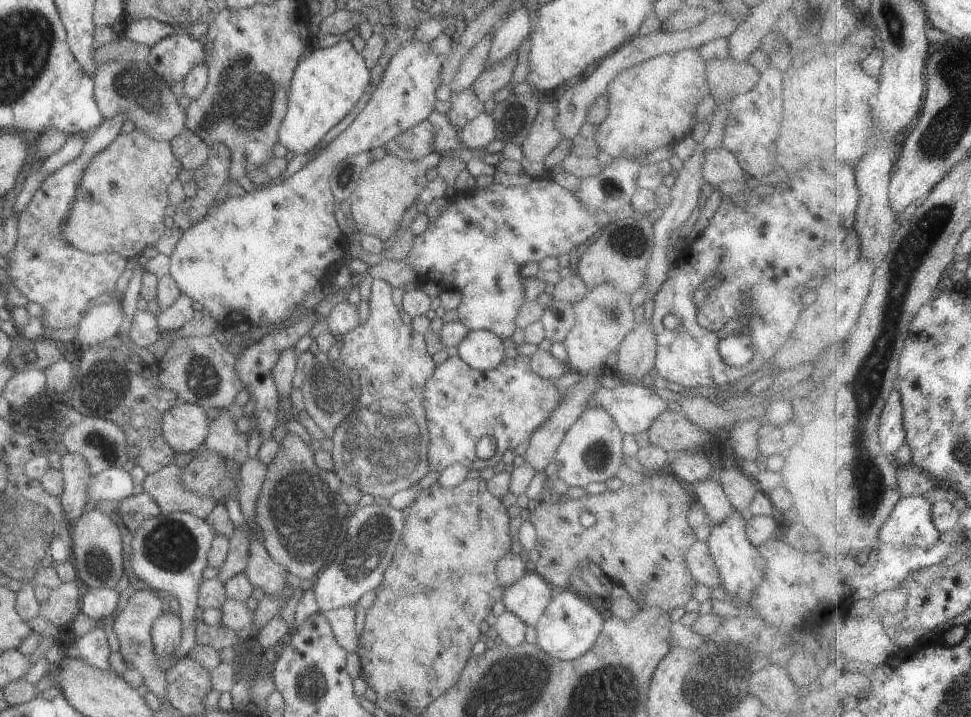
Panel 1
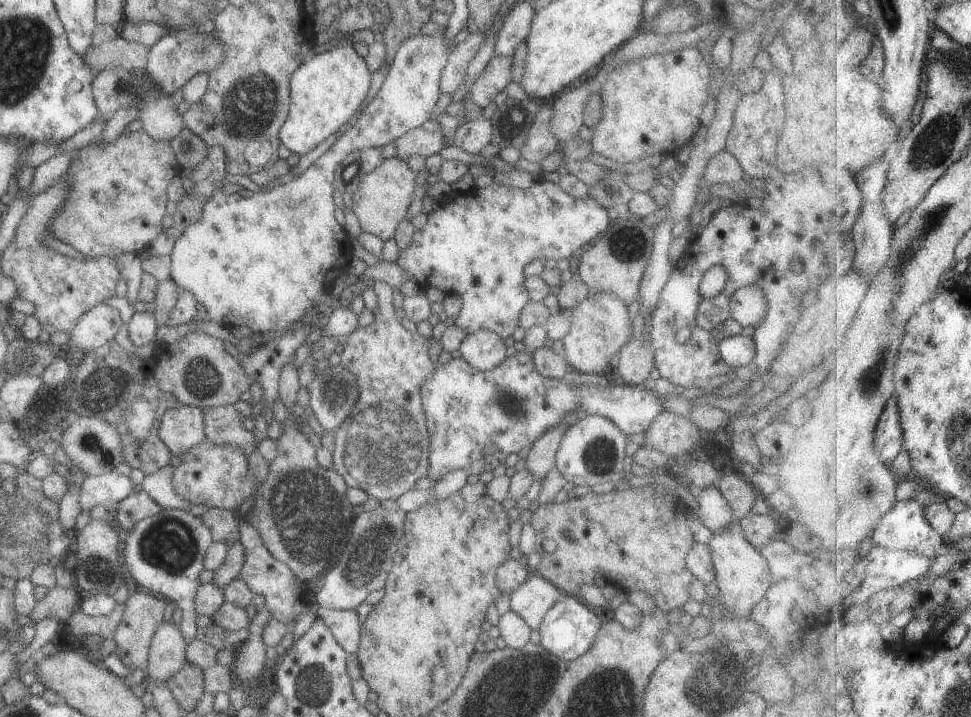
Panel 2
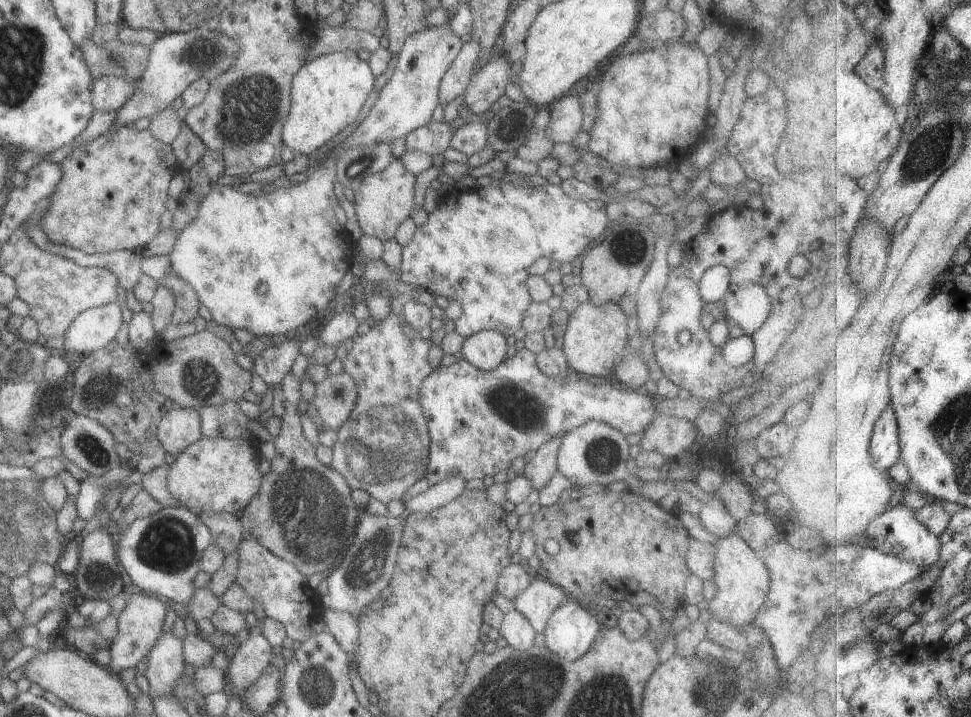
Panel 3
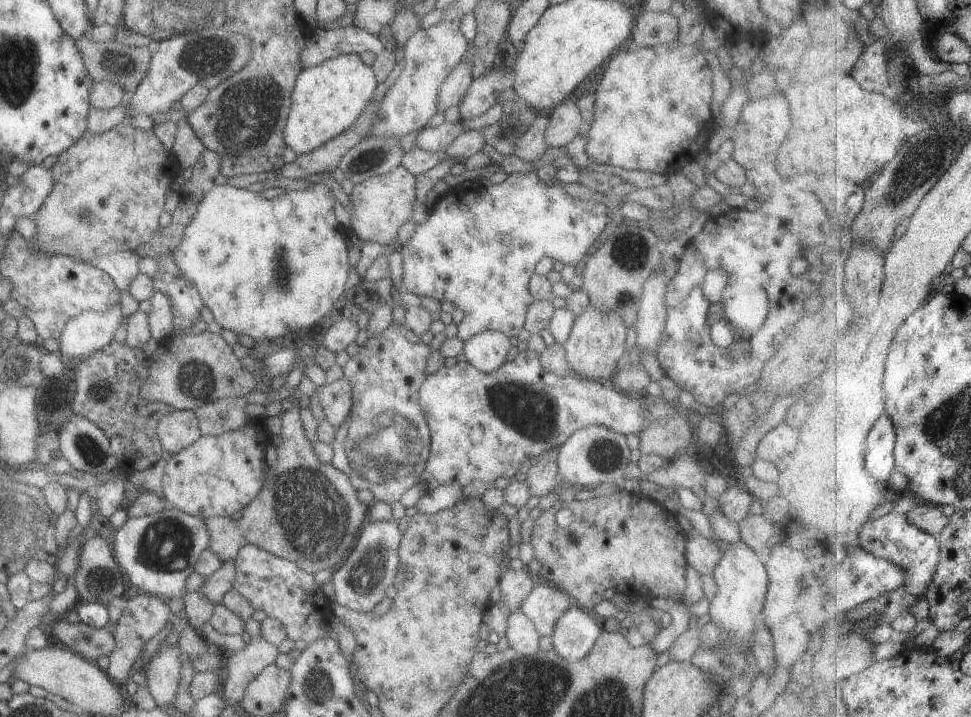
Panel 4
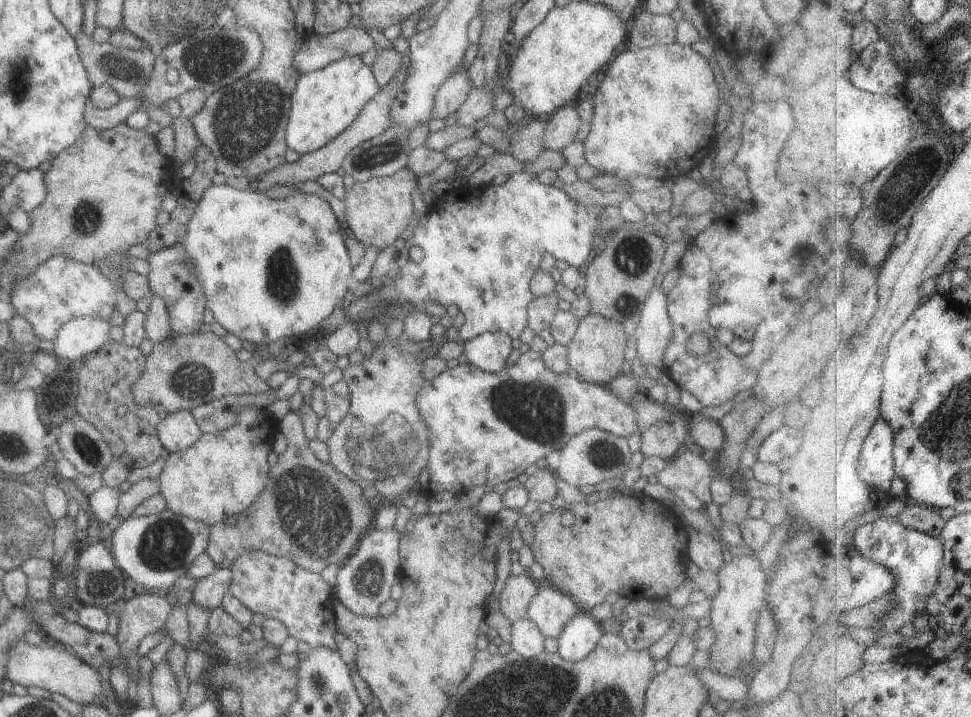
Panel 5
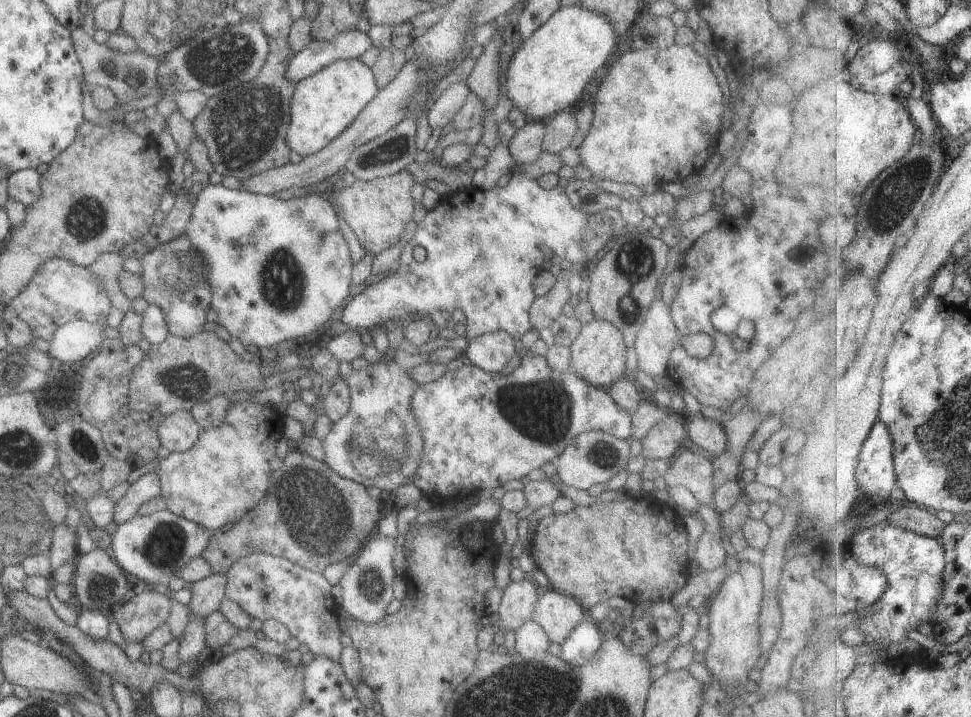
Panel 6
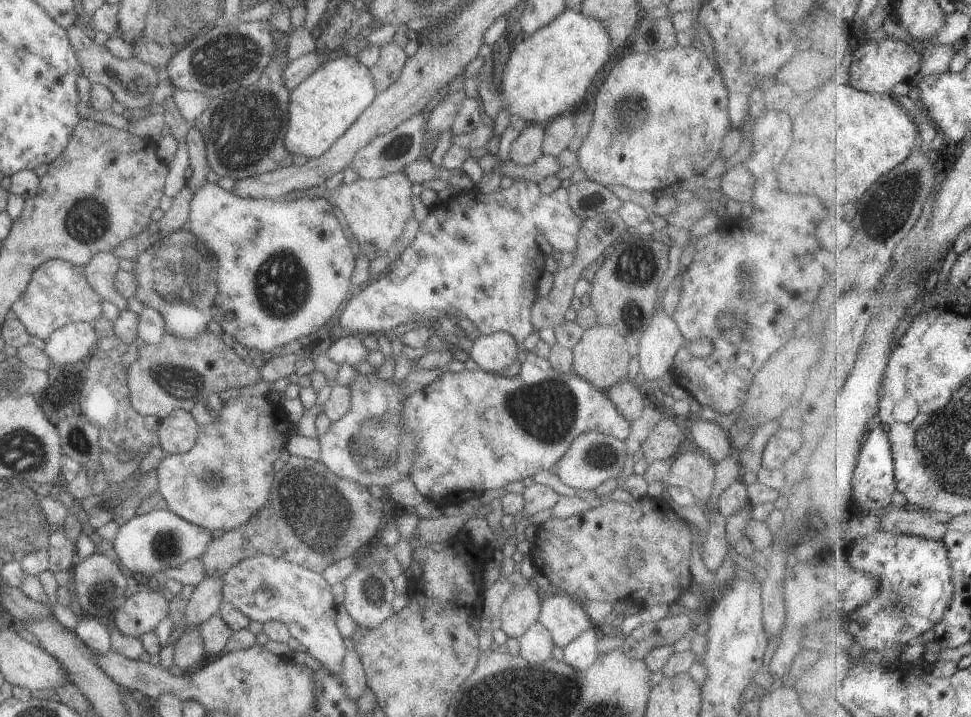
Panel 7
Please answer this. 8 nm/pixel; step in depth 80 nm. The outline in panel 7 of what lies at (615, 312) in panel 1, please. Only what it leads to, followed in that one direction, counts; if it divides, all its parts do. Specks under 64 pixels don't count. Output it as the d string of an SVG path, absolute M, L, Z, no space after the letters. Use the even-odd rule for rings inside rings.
M595 324L585 329L570 351L572 352L570 373L586 380L599 390L605 392L612 384L628 379L627 366L632 352L628 340L612 326Z

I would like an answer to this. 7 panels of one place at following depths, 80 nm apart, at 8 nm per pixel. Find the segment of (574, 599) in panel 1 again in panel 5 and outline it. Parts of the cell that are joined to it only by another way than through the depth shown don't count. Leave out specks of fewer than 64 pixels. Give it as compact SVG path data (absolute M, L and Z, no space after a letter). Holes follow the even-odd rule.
M578 612L556 636L557 654L572 663L585 658L602 635L601 627L602 624L596 623L588 612Z

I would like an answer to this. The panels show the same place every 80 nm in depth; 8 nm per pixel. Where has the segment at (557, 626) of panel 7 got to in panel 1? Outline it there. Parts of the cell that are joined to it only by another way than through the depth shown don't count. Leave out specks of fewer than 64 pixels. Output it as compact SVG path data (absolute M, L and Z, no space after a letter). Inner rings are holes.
M527 572L513 584L504 587L500 599L504 604L505 611L512 612L527 627L533 627L537 619L542 615L545 607L549 604L554 592L553 587L549 583L546 583L537 573Z

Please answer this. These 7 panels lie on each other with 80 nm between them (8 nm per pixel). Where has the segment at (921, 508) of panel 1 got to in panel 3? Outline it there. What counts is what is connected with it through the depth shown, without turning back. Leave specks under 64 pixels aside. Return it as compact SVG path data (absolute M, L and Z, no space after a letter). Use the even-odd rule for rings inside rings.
M902 504L875 518L867 527L865 534L863 534L862 544L872 549L879 549L888 555L898 555L902 559L921 563L925 565L924 571L939 564L941 558L942 544L940 535L936 535L932 530L929 530L916 517L914 510L909 510Z

